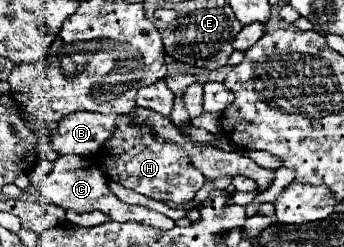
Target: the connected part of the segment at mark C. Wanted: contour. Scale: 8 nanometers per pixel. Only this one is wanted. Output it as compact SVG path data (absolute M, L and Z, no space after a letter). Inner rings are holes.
M59 156L53 162L53 170L49 172L49 176L41 182L39 192L51 200L53 204L61 206L63 210L75 210L75 212L91 212L91 210L101 210L105 214L109 214L113 221L124 222L141 222L153 226L164 231L170 230L175 226L174 220L168 218L159 212L153 212L149 208L143 206L129 206L123 204L109 188L107 188L107 180L103 176L103 172L85 156ZM59 170L67 170L61 174L59 178Z

